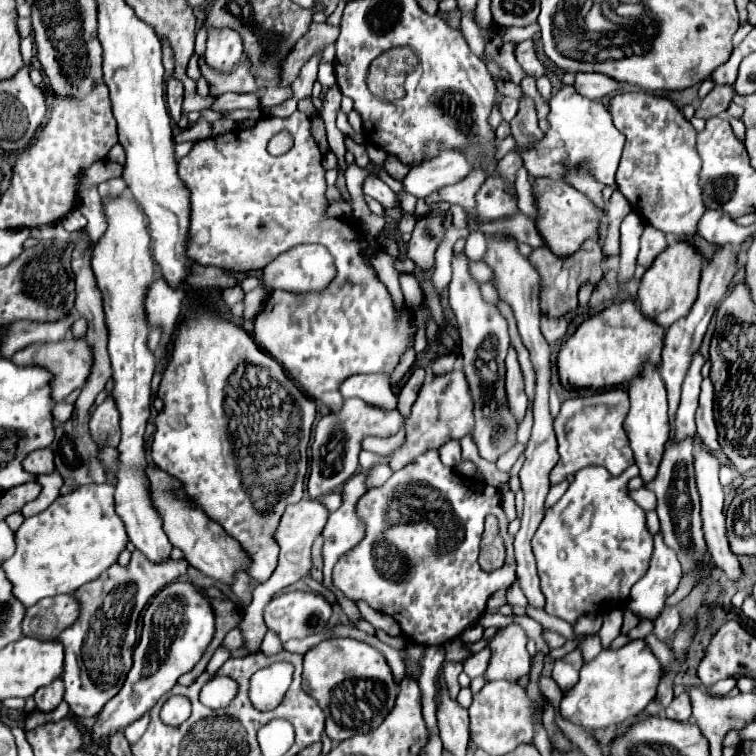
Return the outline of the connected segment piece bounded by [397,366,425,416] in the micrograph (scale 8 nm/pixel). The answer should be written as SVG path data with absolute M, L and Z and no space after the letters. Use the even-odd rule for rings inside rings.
M415 366L415 368L411 370L409 380L401 386L401 390L399 390L399 394L397 394L397 410L399 410L403 416L407 416L407 414L411 412L411 406L413 406L413 402L415 402L415 398L417 398L417 392L419 392L423 380L425 380L425 370L423 370L421 366Z

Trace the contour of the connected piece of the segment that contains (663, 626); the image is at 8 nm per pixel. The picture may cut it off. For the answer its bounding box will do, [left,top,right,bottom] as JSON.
[653,606,679,642]

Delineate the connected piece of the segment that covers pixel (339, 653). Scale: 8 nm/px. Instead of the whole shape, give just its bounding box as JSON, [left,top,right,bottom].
[303,638,399,742]

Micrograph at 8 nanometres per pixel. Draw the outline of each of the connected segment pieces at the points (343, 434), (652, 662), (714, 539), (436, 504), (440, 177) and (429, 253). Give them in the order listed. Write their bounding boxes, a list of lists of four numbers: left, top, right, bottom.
[[307,398,403,498],[559,640,661,730],[695,448,741,582],[333,450,515,646],[403,150,471,198],[407,212,443,274]]

